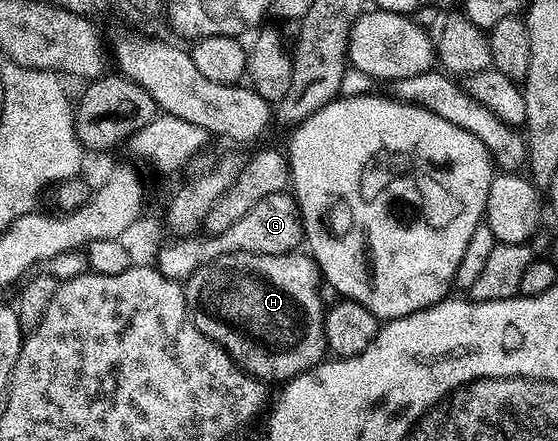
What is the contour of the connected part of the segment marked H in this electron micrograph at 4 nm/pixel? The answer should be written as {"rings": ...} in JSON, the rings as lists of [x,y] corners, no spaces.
{"rings":[[[236,251],[228,255],[220,255],[215,261],[201,265],[196,272],[191,273],[189,277],[185,278],[186,305],[190,309],[190,317],[196,323],[196,327],[200,327],[200,331],[204,331],[204,335],[208,335],[208,339],[212,339],[220,347],[224,347],[224,351],[228,351],[230,358],[232,358],[244,372],[251,373],[253,377],[257,377],[259,381],[265,381],[267,383],[279,381],[279,383],[285,383],[291,381],[294,377],[298,377],[302,373],[308,372],[310,369],[316,368],[322,364],[324,358],[327,356],[327,307],[322,305],[320,299],[320,289],[323,280],[322,274],[318,272],[318,264],[314,262],[309,252],[295,251],[285,253],[284,255],[260,255],[252,251]]]}

